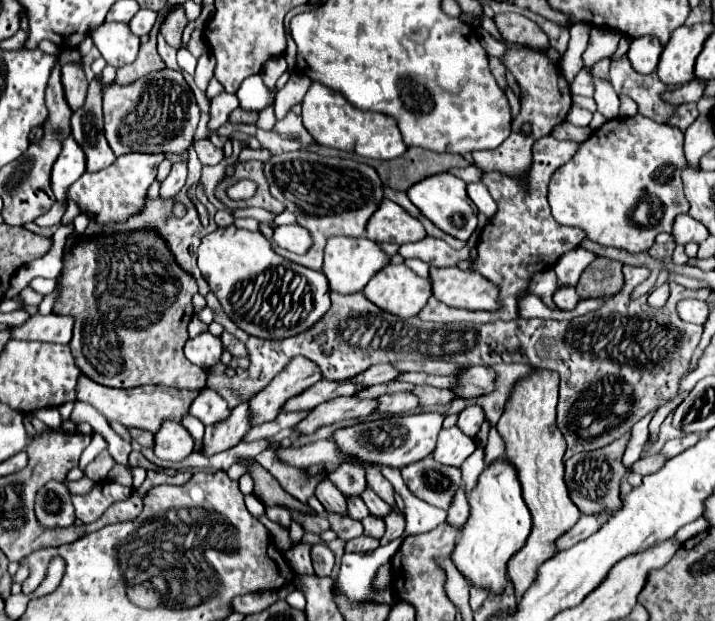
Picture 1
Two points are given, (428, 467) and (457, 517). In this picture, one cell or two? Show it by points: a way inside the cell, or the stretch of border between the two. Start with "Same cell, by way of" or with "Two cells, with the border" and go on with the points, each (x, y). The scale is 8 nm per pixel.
Two cells, with the border (447, 512), (450, 508), (451, 500), (454, 498), (454, 495), (458, 492), (458, 489), (461, 487), (461, 484), (463, 484)

